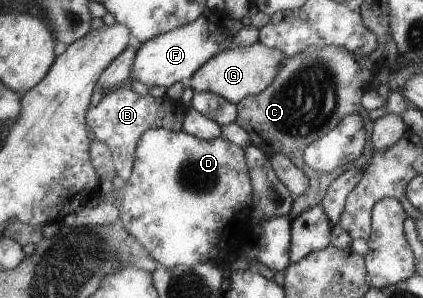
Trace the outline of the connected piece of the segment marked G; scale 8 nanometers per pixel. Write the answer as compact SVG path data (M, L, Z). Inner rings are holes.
M260 41L249 47L234 45L206 61L206 64L190 77L189 87L193 92L210 92L223 96L226 101L237 105L246 97L265 92L276 80L284 60L285 54L282 51L264 46Z

